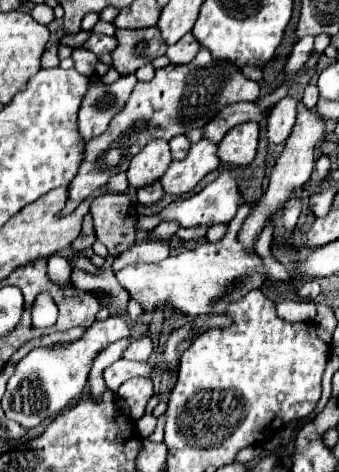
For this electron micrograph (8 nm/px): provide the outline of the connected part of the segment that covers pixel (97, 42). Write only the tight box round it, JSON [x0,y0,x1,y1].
[83,33,117,57]

